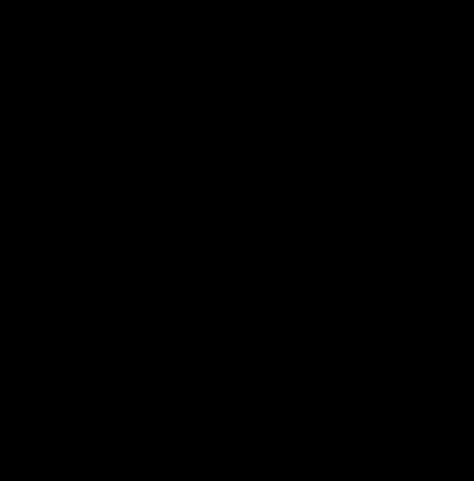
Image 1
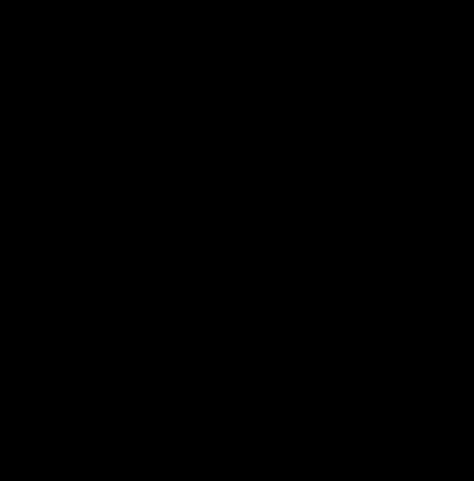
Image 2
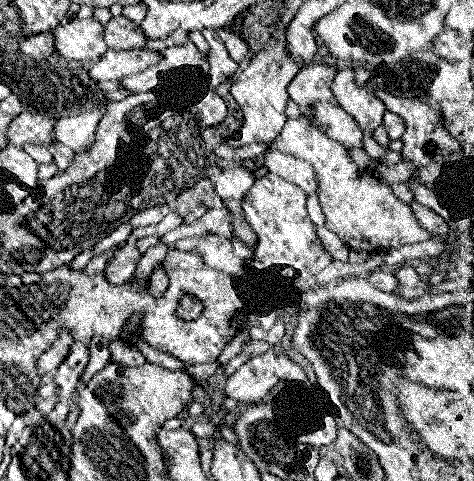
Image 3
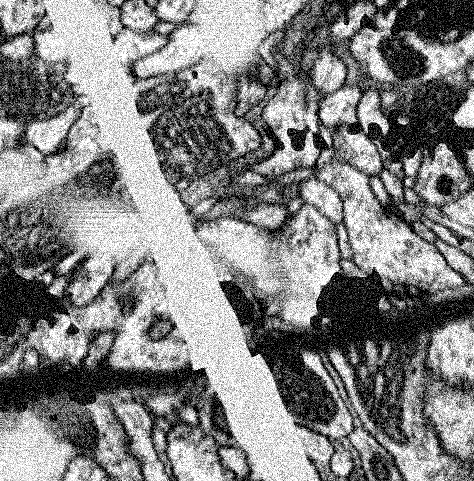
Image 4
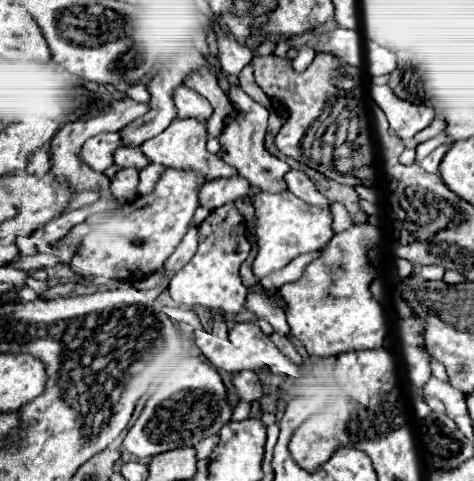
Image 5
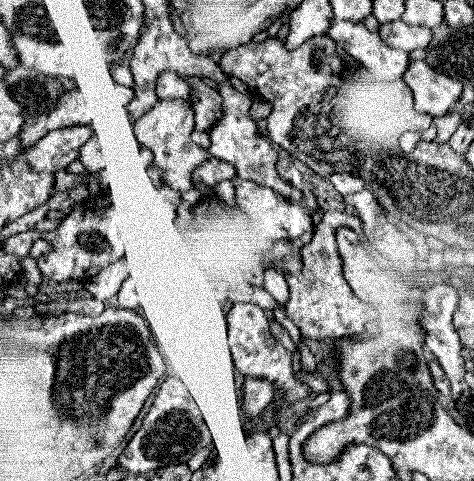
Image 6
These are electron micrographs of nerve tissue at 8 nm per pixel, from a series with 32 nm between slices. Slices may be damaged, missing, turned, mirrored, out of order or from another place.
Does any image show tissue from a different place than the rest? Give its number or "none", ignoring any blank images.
none

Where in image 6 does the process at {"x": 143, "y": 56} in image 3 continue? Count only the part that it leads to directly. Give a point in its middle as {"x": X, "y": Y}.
{"x": 398, "y": 34}

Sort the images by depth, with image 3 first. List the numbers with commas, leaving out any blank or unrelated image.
3, 4, 5, 6

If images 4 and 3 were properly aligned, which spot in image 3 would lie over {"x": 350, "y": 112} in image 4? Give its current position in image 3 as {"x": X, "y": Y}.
{"x": 320, "y": 86}

